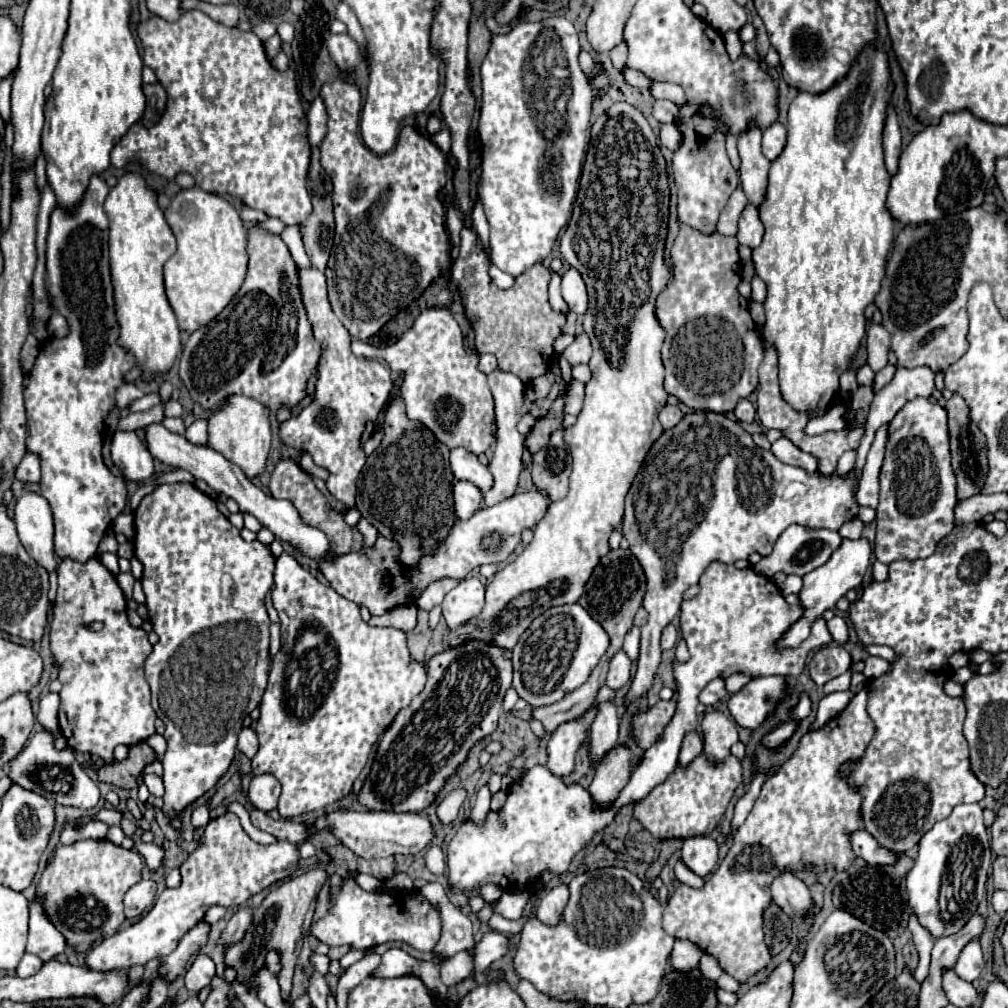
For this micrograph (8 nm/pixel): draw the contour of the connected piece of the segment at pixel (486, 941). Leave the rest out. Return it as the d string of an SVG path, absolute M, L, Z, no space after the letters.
M487 932L475 946L473 946L473 972L481 972L489 968L495 960L501 960L509 950L509 938L499 932Z

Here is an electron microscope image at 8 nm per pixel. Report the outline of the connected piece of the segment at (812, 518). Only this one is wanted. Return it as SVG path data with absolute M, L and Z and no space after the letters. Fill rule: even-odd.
M691 412L691 414L685 414L683 420L671 428L671 430L665 430L661 434L661 438L653 444L653 448L649 450L627 498L625 498L625 516L623 516L623 536L627 538L629 542L629 550L637 556L637 560L641 562L643 570L645 570L645 576L647 576L647 594L645 594L645 600L643 600L643 608L647 610L649 618L647 618L647 624L641 628L641 654L637 658L637 674L633 678L633 684L631 684L631 690L627 694L627 702L633 702L637 698L643 696L643 692L647 692L653 684L653 676L655 676L655 670L661 662L661 646L659 646L659 638L661 638L661 632L667 624L671 624L675 620L675 616L679 614L679 606L681 606L681 598L683 598L683 592L691 586L691 584L697 584L701 574L707 570L707 566L711 562L723 562L723 564L733 564L735 560L739 558L749 558L753 552L761 554L761 556L769 556L771 550L773 550L773 544L777 542L779 534L791 526L791 524L803 524L803 526L815 526L815 528L827 528L827 530L839 530L839 526L851 518L857 516L857 502L855 502L855 496L853 496L853 472L843 480L839 478L837 474L829 476L829 478L823 478L819 474L813 474L809 476L803 468L797 468L797 466L789 466L789 464L783 464L779 462L769 450L763 450L759 448L753 440L751 440L751 434L745 432L735 420L727 418L725 414L715 414L715 412ZM665 468L671 468L675 470L675 478L673 482L665 482Z

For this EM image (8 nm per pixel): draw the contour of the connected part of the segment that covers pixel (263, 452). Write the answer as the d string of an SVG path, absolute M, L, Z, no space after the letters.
M233 396L229 400L223 400L223 408L219 412L213 412L209 420L209 446L223 454L229 462L237 464L247 478L261 476L271 450L269 410L247 396Z

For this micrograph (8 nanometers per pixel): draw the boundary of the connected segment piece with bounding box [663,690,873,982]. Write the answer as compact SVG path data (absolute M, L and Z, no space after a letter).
M861 690L855 694L849 706L825 728L807 732L799 744L797 754L763 784L751 814L737 828L725 860L705 882L705 886L695 890L687 884L679 884L663 908L663 930L669 936L695 942L695 946L699 946L703 952L715 956L719 966L739 982L745 982L771 962L771 954L763 942L763 910L771 904L771 880L783 870L803 868L807 862L817 868L835 866L835 870L847 870L855 860L849 844L849 832L863 828L861 796L857 790L851 790L843 778L837 776L837 770L845 760L859 760L873 738L873 722L865 706L867 690Z

